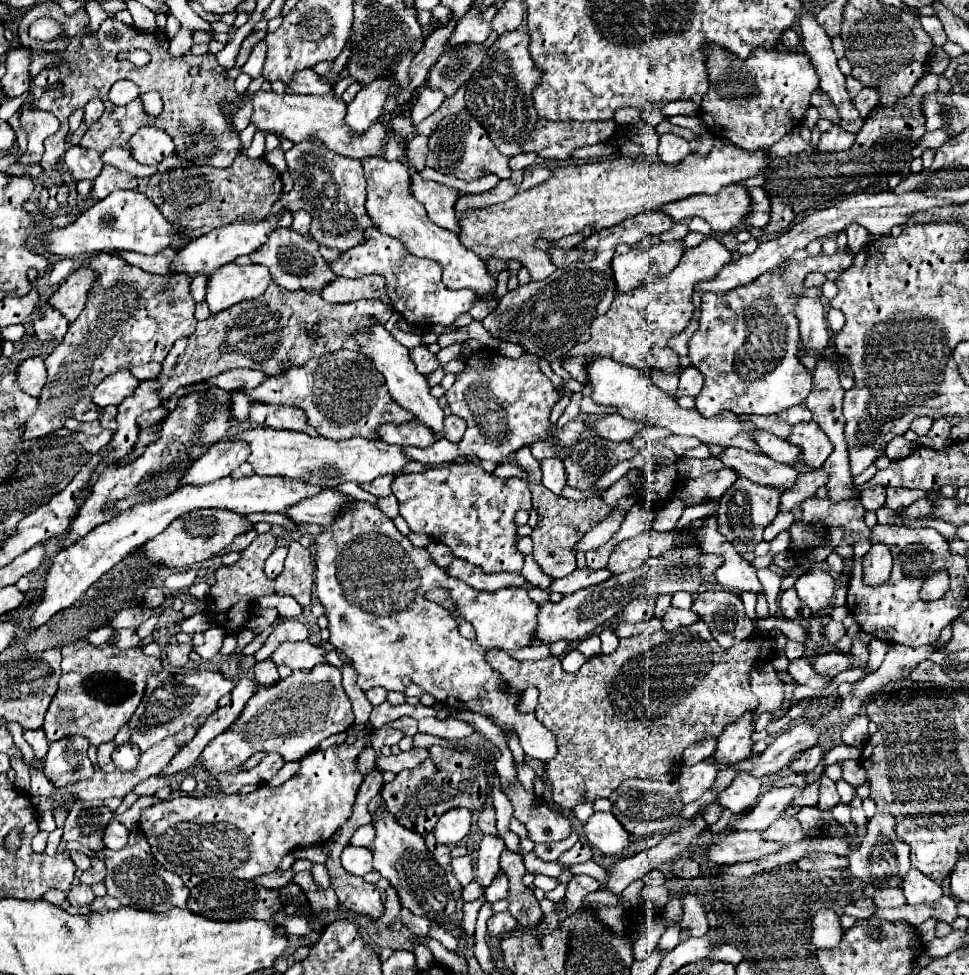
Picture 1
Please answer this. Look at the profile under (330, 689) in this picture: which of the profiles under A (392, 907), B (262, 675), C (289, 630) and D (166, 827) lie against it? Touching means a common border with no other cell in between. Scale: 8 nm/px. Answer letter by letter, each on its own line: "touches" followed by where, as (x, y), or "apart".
A: apart
B: touches (269, 685)
C: apart
D: touches (308, 753)

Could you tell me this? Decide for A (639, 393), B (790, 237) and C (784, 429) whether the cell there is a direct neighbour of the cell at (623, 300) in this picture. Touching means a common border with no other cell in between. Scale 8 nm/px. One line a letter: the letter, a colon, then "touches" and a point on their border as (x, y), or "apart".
A: touches (614, 360)
B: touches (711, 278)
C: apart

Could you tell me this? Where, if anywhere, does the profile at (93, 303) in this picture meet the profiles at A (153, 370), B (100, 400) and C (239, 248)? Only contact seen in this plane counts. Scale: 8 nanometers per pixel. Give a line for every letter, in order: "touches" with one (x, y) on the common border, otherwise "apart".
A: touches (146, 363)
B: touches (100, 382)
C: touches (179, 275)

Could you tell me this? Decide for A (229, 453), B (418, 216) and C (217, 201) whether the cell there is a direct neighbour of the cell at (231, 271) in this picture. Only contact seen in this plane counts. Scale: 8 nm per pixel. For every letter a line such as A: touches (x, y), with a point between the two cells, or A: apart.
A: apart
B: apart
C: apart

